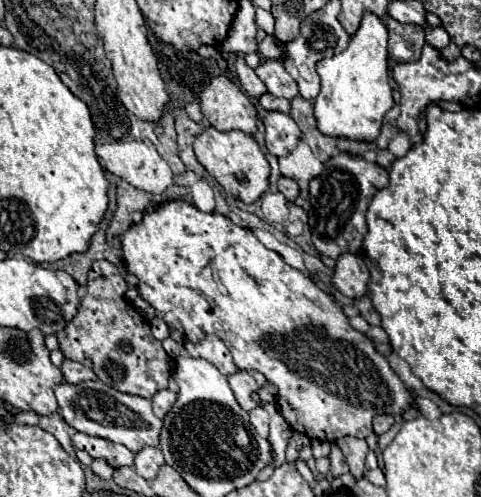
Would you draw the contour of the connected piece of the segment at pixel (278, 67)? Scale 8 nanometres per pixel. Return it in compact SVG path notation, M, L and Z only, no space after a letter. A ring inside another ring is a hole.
M266 59L264 63L260 63L256 67L256 75L264 81L268 91L276 97L294 99L298 95L296 81L290 77L290 73L286 71L286 67L280 59Z

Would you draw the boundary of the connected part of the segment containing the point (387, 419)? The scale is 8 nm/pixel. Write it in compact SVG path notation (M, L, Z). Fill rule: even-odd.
M378 415L378 417L374 419L374 433L376 433L376 435L382 435L382 433L386 433L392 425L394 425L394 417L392 417L392 415Z

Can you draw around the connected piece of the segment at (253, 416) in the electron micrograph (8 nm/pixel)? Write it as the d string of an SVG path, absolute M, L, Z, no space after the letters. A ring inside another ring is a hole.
M256 407L250 411L250 423L254 425L256 433L260 437L268 437L268 413L262 407Z

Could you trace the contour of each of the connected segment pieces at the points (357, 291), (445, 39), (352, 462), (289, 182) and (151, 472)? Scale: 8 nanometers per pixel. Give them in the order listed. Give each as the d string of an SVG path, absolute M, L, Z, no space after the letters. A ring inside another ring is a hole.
M344 253L336 259L336 267L330 281L342 295L356 299L366 293L368 277L370 273L364 259L354 253Z
M438 27L438 29L426 29L426 41L430 45L442 49L442 47L446 47L450 43L450 35L442 27Z
M342 437L342 439L338 439L336 445L342 449L354 479L360 479L364 473L364 461L366 461L366 453L368 453L366 441L356 439L356 437Z
M280 177L280 179L278 179L278 191L280 191L288 201L296 201L296 197L298 197L298 183L296 183L294 179Z
M144 447L144 451L136 453L134 459L134 469L140 477L144 479L154 479L158 475L158 469L164 465L164 457L160 449L154 447Z

